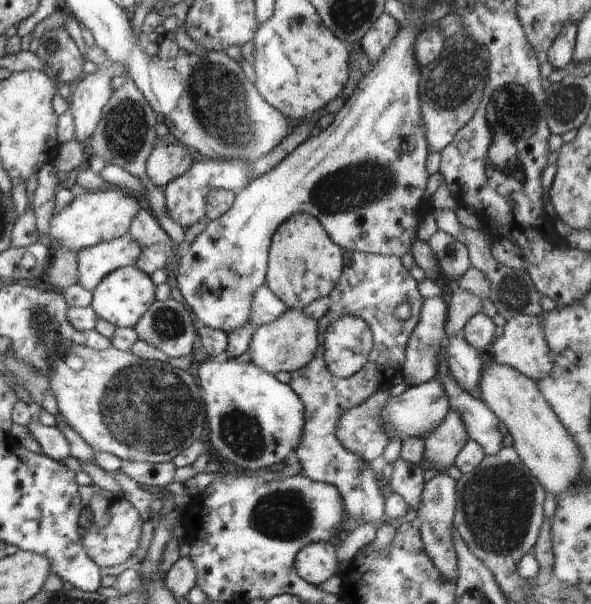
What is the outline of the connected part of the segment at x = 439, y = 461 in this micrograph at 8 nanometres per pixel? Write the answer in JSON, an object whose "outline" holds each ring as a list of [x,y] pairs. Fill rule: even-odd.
{"outline":[[[452,409],[436,430],[425,438],[424,458],[432,463],[432,469],[444,472],[456,465],[467,437],[459,414]]]}

